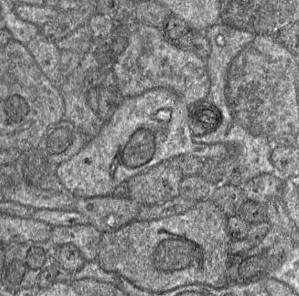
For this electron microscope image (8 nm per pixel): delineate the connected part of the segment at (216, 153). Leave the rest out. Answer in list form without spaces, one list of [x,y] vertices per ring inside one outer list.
[[[154,88],[134,97],[122,98],[112,117],[106,121],[97,136],[73,157],[57,166],[57,176],[62,185],[75,197],[111,195],[113,190],[131,177],[142,173],[164,161],[178,156],[193,156],[200,159],[223,160],[230,154],[230,148],[222,143],[195,143],[189,128],[190,106],[171,90]]]

